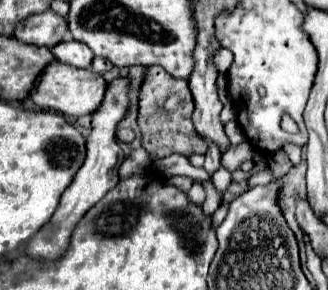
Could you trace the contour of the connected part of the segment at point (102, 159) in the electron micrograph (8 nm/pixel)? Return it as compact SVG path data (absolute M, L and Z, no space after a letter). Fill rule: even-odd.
M120 76L114 82L110 82L100 108L92 114L92 132L86 138L86 160L84 160L84 164L76 172L72 184L64 190L54 216L32 236L32 240L30 240L28 248L26 248L28 256L44 258L44 260L54 260L60 254L64 254L64 250L68 248L70 234L72 234L76 222L108 190L112 190L112 186L116 186L116 182L118 182L118 166L124 160L124 152L116 144L116 126L128 114L128 106L130 106L130 78Z

